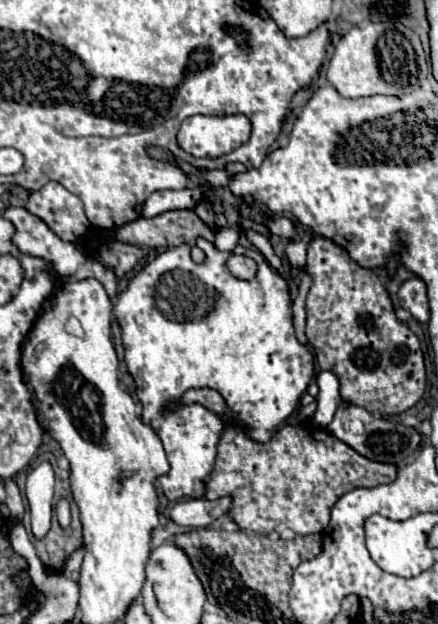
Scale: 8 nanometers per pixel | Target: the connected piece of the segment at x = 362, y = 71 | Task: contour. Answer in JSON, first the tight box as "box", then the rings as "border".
{"box":[327,23,413,99],"border":[[[367,23],[365,27],[353,27],[349,33],[341,37],[327,69],[327,81],[337,89],[339,95],[355,99],[367,95],[405,95],[413,91],[411,77],[409,77],[409,85],[399,85],[393,81],[385,81],[385,77],[381,75],[379,57],[377,57],[377,39],[387,29],[389,29],[387,23]]]}

